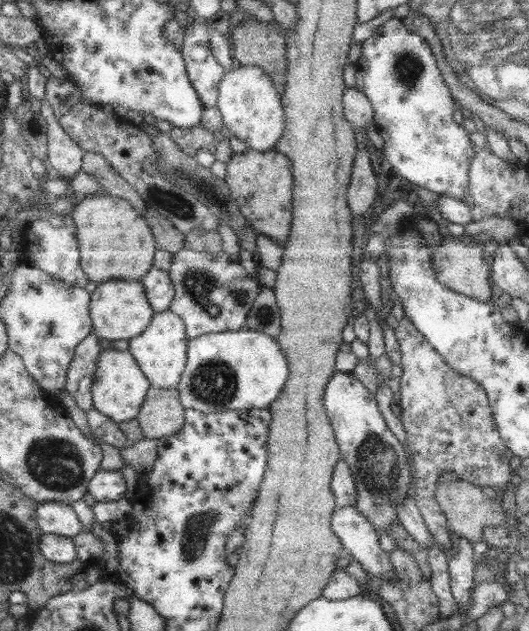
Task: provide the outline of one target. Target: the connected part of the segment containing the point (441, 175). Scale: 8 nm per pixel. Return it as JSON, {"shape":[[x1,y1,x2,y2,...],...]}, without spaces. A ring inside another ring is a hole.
{"shape":[[391,18,378,27,378,31,361,43,361,53,354,64,356,88,364,91,371,100,376,114,374,127,384,139,383,153,393,171,409,183,418,185,437,194,448,194,463,200,468,196,470,163,477,147,469,132,453,119,454,97,438,66,437,58,429,42,403,24,402,19]]}

